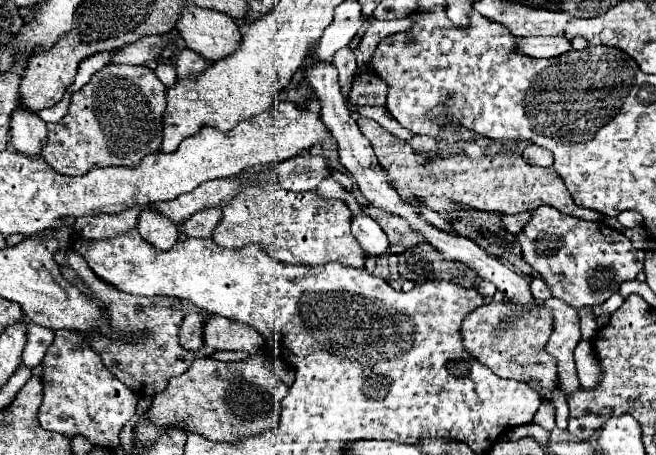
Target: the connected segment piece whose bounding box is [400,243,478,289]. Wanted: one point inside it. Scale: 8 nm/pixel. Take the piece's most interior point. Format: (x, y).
(419, 263)

